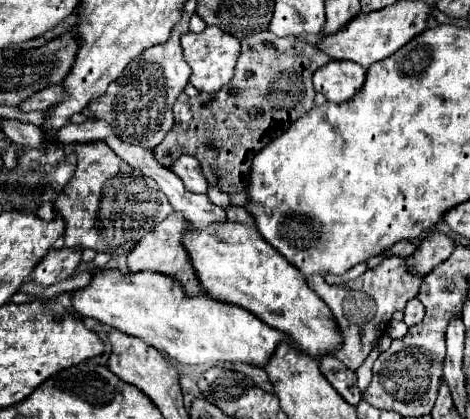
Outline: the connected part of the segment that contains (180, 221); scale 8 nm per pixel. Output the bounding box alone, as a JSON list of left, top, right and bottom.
[127,212,205,296]

